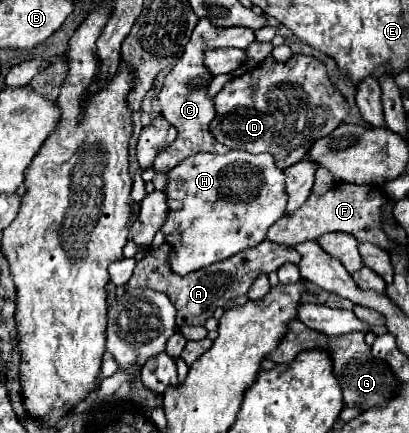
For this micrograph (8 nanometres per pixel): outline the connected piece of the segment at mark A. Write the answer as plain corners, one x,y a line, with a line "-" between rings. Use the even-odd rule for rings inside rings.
263,242
257,248
249,248
247,252
239,252
231,258
227,258
225,262
215,262
209,268
201,268
193,274
187,276
177,276
173,272
169,272
169,246
163,244
157,250
147,250
145,258
141,262
137,262
135,266
135,274
131,276
131,280
127,282
125,290
133,290
133,288
153,288
159,292
165,292
173,306
177,308
177,326
203,326
205,320
209,316
213,316
215,308
223,308
227,300
237,298
247,294
251,282
261,276
261,274
271,274
275,270
279,270
283,264
293,262
299,264
299,254
293,248
281,248
273,242

